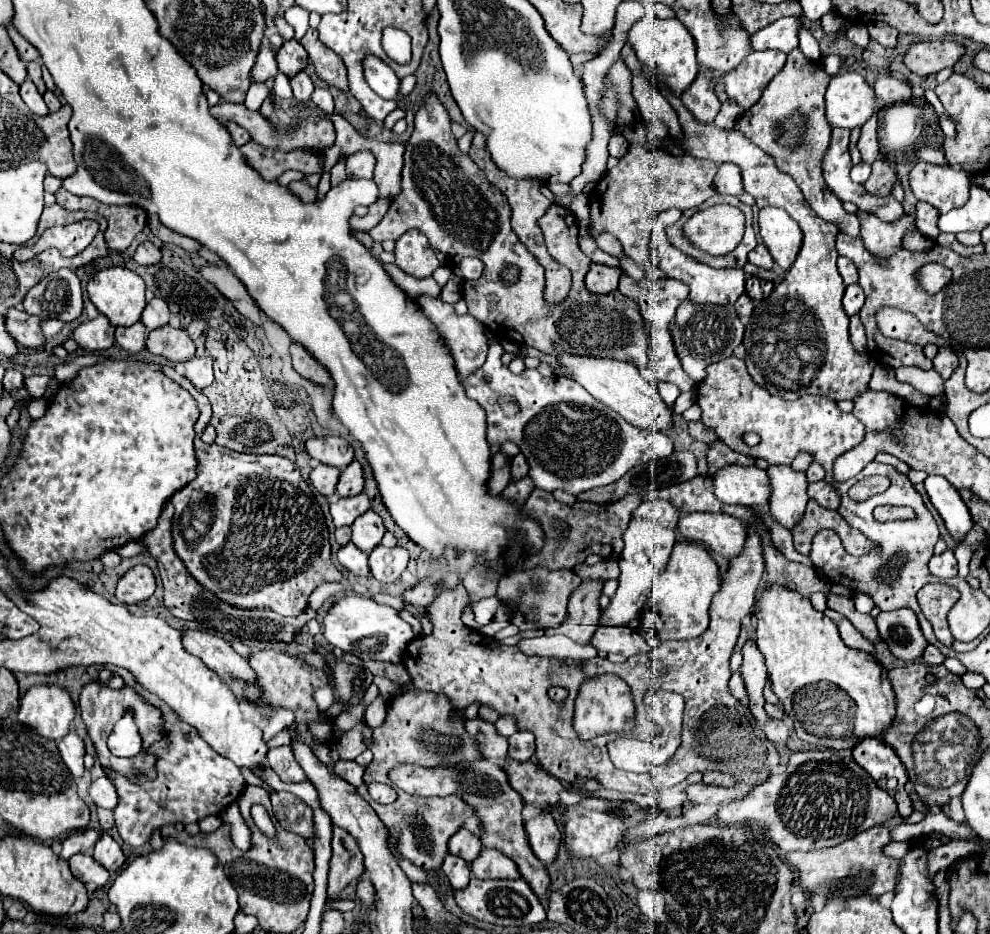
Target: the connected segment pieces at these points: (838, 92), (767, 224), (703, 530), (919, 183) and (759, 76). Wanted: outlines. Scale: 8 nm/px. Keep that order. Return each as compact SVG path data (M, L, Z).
M847 72L831 78L825 92L825 118L831 126L863 126L875 112L875 92L863 76Z
M765 206L759 210L759 234L775 264L781 270L789 270L803 242L803 234L793 218L781 208Z
M691 512L679 514L677 530L693 542L701 542L711 552L717 552L725 558L733 558L743 550L743 542L747 538L745 524L727 514L713 512Z
M917 162L909 172L909 180L915 198L931 204L939 214L963 206L969 198L969 176L959 168Z
M767 50L761 54L749 54L739 62L739 74L731 70L723 76L727 96L735 98L743 108L753 106L761 98L767 82L783 70L783 62L783 52Z

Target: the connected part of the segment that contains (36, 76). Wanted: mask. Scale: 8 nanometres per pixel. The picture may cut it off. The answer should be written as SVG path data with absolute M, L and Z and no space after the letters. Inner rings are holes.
M29 62L27 64L27 74L29 74L29 78L33 80L33 84L37 86L37 90L41 92L41 94L45 94L45 82L43 82L43 78L41 78L41 64L39 62Z

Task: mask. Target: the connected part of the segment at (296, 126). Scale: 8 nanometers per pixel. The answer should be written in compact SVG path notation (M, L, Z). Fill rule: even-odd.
M221 100L217 106L211 108L211 114L221 120L221 122L237 122L239 126L243 126L245 130L251 132L251 138L255 142L259 142L265 148L271 150L281 150L281 152L291 152L291 150L299 150L299 148L307 148L313 154L325 154L327 148L331 148L335 144L335 128L331 122L331 116L319 116L319 114L311 114L307 118L299 118L297 122L291 122L287 130L279 130L277 126L273 126L259 110L247 110L245 104L231 104Z

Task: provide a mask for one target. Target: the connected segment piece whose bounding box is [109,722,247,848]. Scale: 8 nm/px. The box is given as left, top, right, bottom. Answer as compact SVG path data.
M163 722L163 740L151 744L149 752L157 758L157 778L131 782L123 774L109 770L109 780L117 790L117 806L113 810L115 826L129 846L143 846L149 842L155 828L183 822L199 822L207 814L221 814L227 806L237 802L247 786L241 770L203 742L199 732L185 722Z

